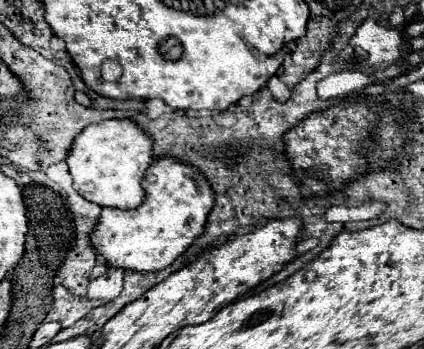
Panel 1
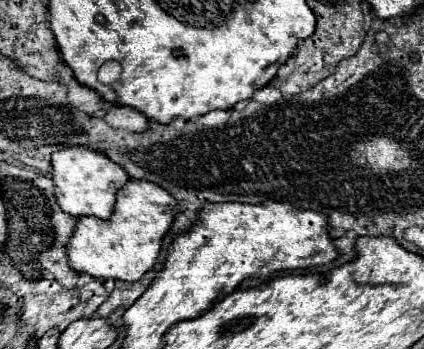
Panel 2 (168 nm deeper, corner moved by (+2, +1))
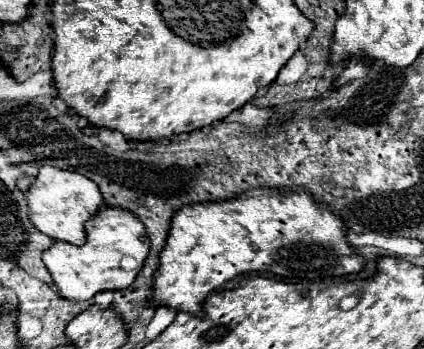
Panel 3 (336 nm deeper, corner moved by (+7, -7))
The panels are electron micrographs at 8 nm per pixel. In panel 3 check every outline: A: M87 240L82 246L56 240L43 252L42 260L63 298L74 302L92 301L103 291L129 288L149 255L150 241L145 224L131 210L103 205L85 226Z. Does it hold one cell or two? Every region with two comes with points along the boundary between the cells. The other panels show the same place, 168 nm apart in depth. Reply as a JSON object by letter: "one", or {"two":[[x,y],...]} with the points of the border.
{"A":"one"}

